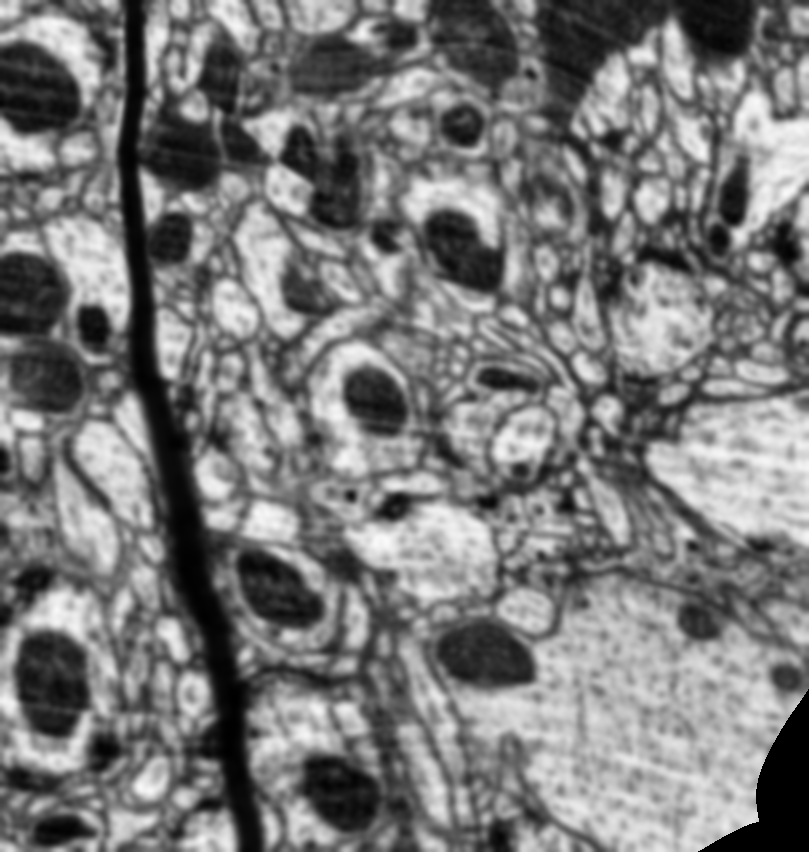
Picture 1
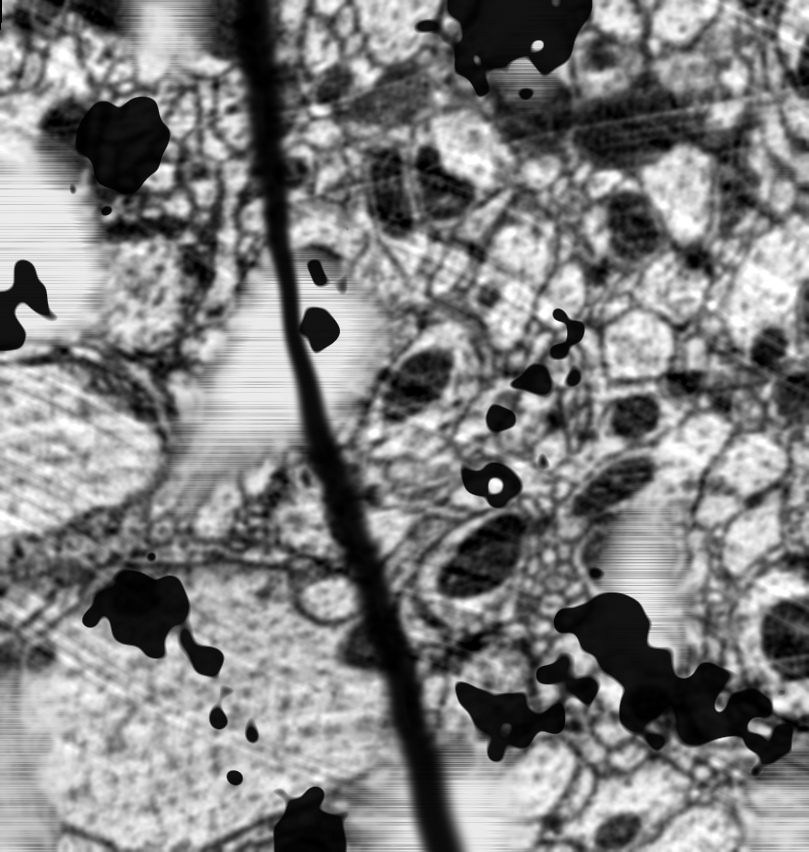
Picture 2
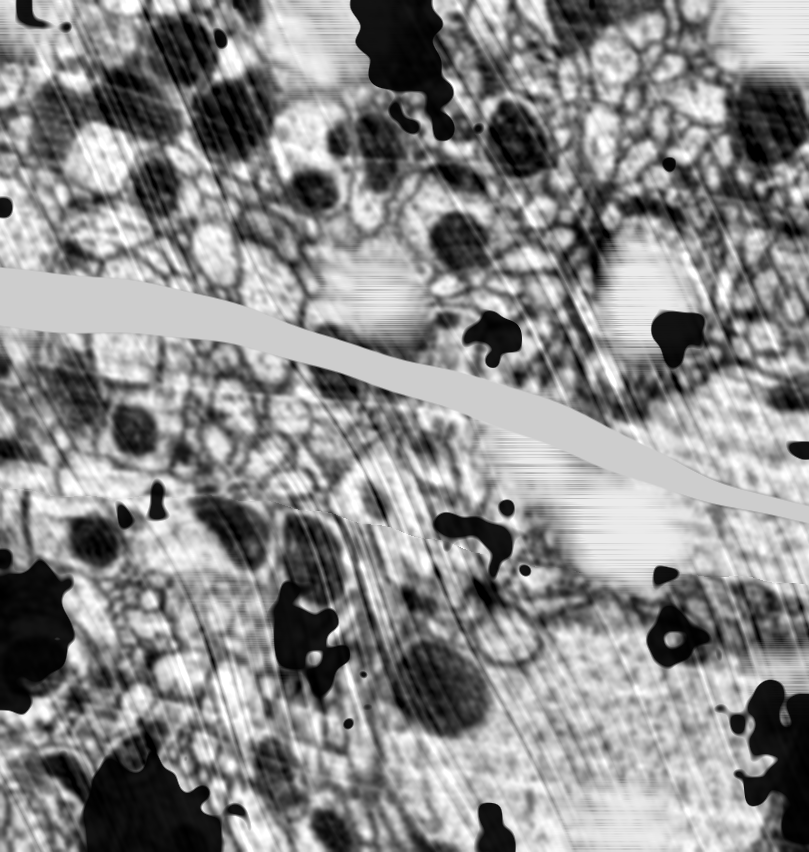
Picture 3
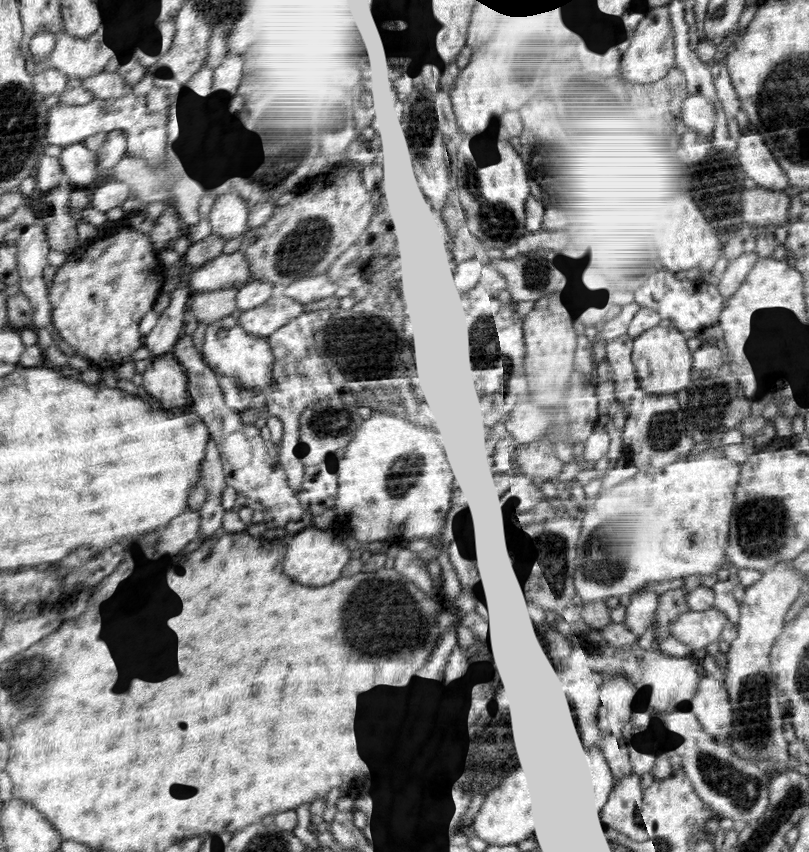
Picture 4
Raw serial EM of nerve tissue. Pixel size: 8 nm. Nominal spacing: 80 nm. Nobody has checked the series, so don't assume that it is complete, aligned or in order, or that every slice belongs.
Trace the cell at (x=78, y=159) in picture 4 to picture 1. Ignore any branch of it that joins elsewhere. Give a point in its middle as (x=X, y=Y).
(x=652, y=201)

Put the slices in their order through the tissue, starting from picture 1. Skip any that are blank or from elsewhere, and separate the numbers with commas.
1, 2, 3, 4

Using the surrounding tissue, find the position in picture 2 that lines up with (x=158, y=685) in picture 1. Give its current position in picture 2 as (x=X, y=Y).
(x=699, y=645)

